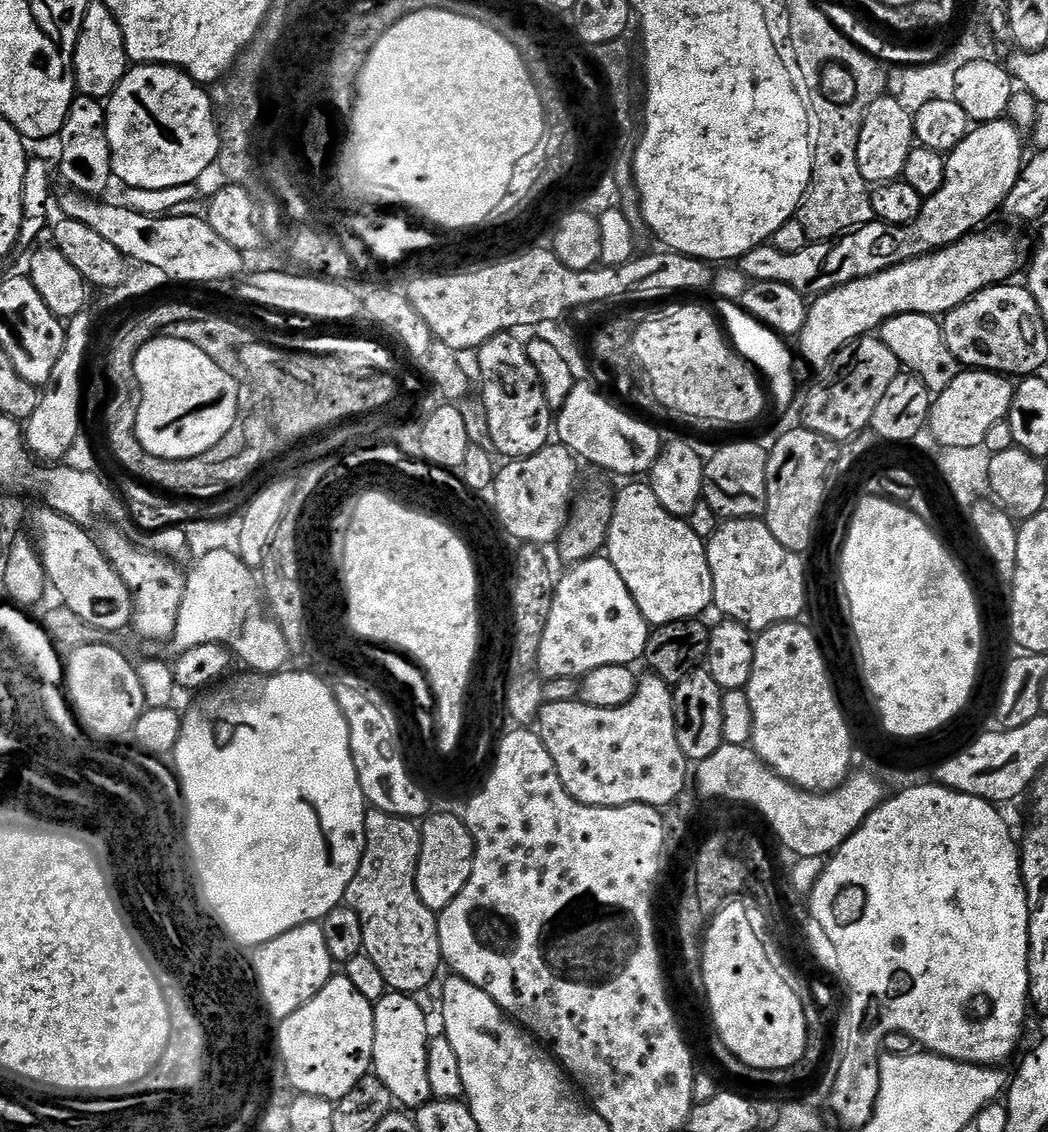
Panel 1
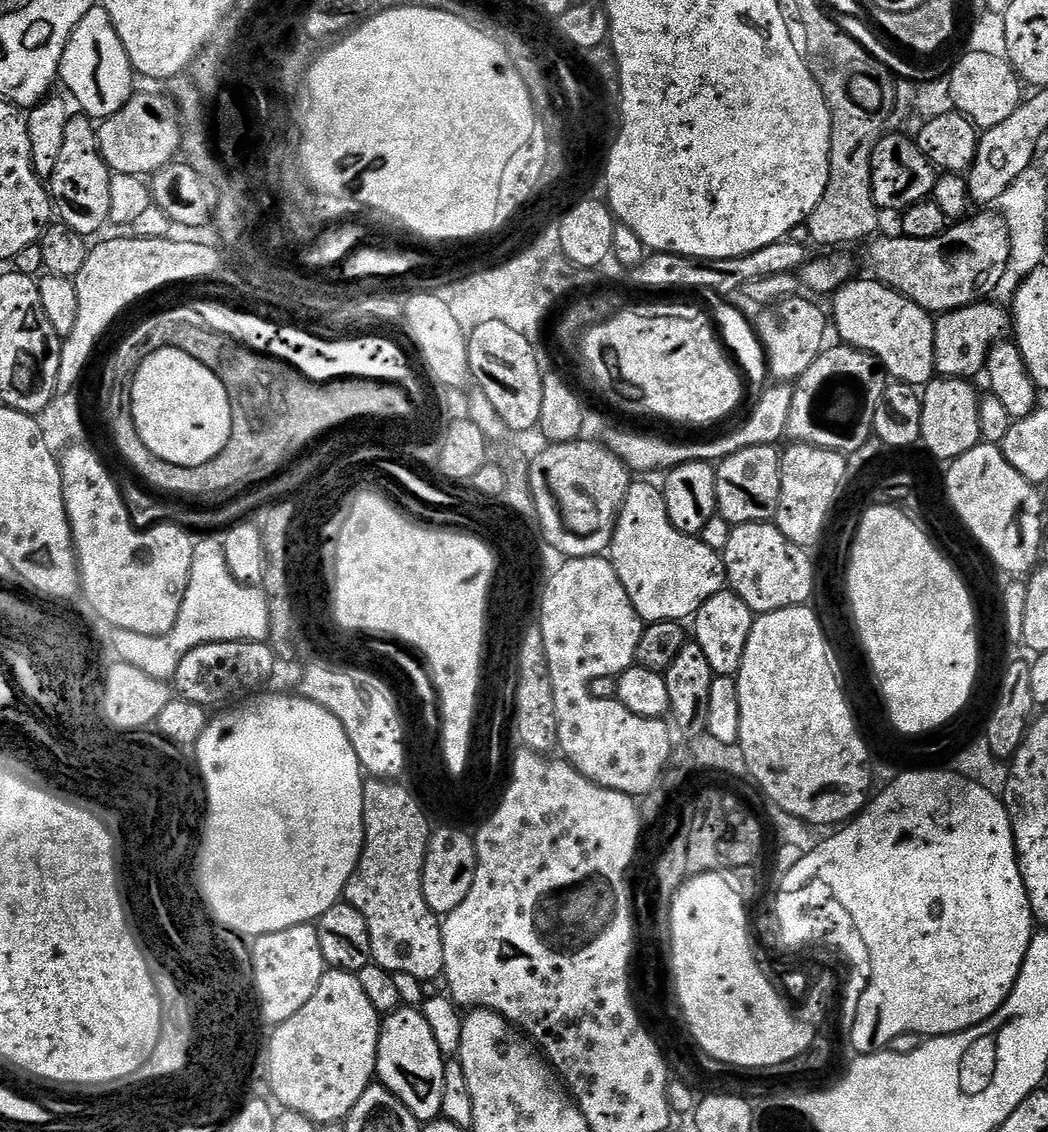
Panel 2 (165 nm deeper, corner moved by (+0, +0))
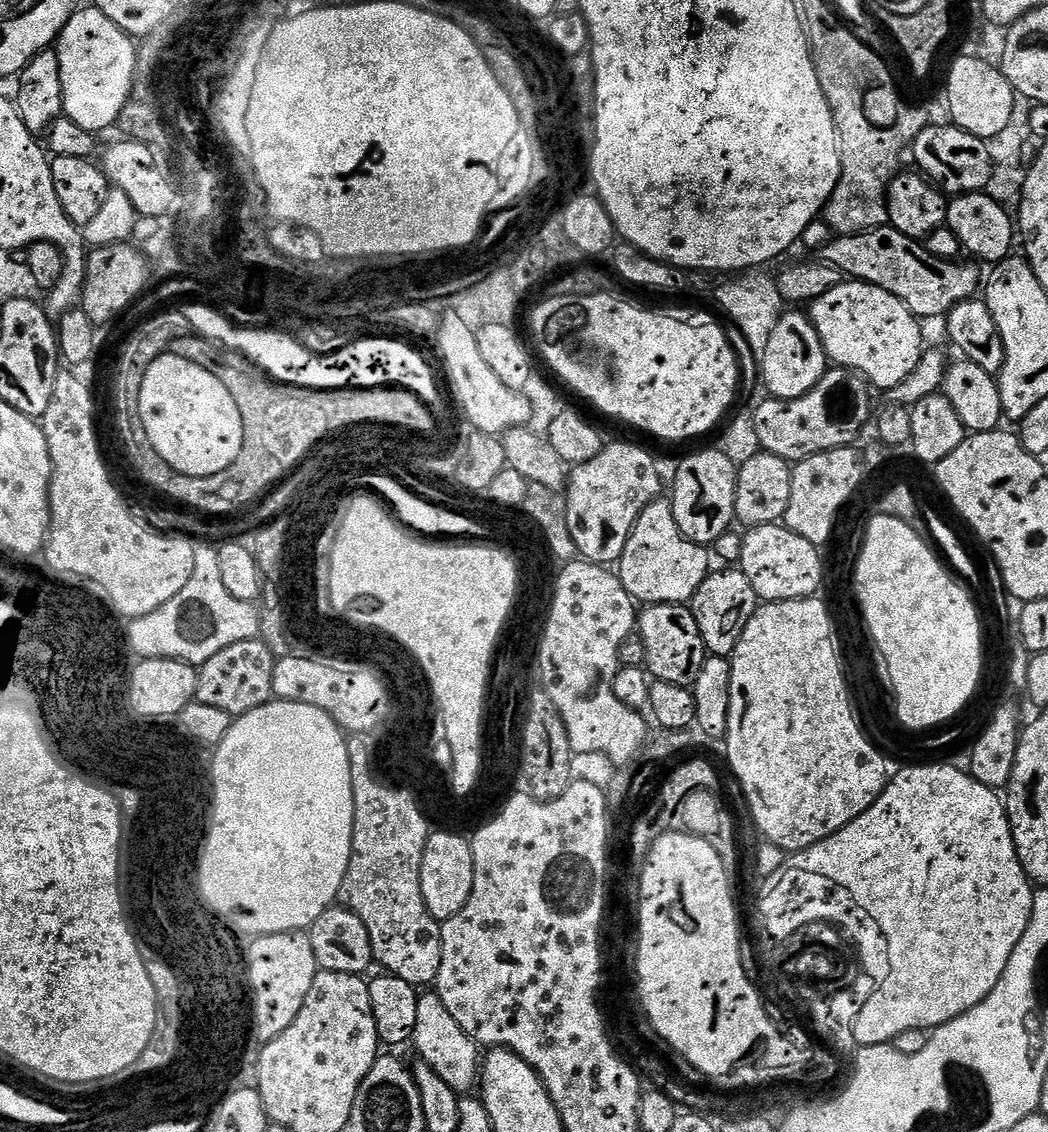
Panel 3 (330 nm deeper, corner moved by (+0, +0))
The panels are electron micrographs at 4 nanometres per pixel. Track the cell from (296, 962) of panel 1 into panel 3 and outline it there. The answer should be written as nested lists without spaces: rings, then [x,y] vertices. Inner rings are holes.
[[[304,930],[266,934],[247,945],[247,950],[248,984],[252,987],[252,1013],[256,1023],[254,1036],[260,1039],[261,1045],[266,1045],[298,1018],[298,1010],[302,1010],[310,986],[314,986],[318,969],[314,949]]]

